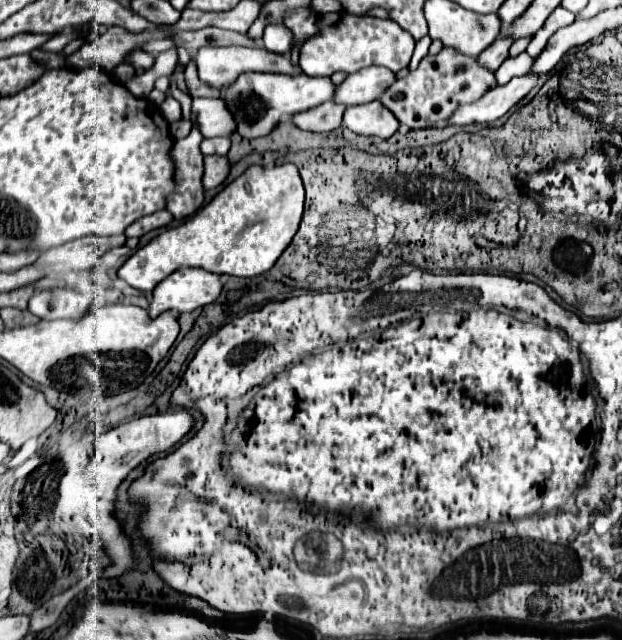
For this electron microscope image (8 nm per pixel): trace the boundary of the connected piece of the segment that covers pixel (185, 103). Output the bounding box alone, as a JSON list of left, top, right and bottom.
[169,81,192,120]

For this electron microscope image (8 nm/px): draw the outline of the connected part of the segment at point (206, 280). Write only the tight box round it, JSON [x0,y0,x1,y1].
[149,267,221,317]

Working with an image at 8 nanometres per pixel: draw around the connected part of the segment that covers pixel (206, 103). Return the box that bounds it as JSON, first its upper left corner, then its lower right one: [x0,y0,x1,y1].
[193,97,237,137]

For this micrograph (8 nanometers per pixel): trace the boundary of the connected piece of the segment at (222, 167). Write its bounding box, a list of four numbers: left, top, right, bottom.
[203,155,229,189]

